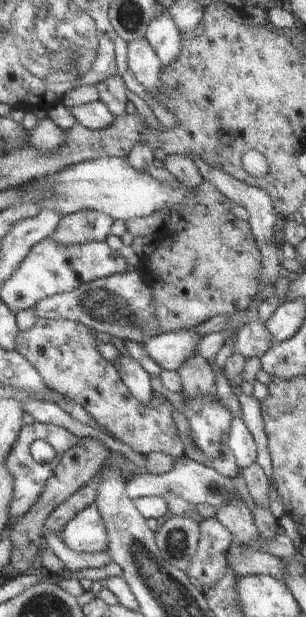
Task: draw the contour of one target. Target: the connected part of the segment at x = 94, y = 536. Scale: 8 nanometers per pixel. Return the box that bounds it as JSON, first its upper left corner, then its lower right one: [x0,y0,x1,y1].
[61,503,109,553]

